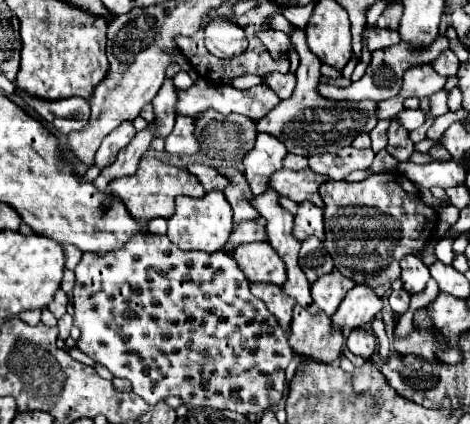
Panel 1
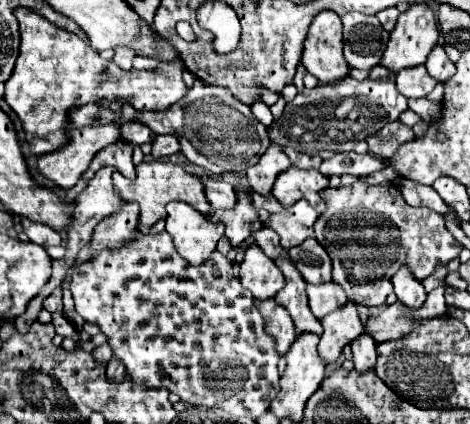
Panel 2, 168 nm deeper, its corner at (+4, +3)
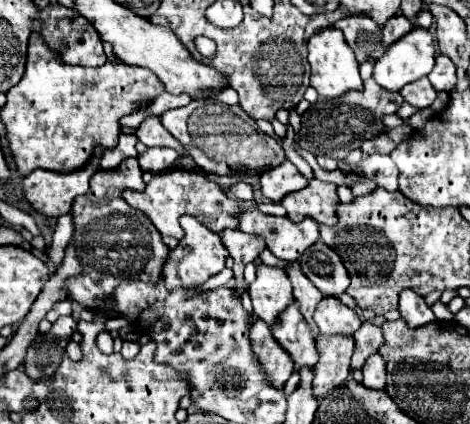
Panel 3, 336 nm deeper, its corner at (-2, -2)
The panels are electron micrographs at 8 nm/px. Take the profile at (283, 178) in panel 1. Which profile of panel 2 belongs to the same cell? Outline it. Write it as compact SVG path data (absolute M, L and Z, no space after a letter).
M291 166L275 180L271 194L283 204L291 206L297 200L307 200L319 214L325 212L325 202L319 196L329 186L329 180L319 170L301 170Z

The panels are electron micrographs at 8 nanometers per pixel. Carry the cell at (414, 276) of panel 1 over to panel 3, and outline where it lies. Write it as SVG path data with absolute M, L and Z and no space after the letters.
M405 289L399 295L399 311L401 311L401 317L407 321L407 325L411 327L419 327L435 321L435 315L431 307L425 303L425 299L411 289Z

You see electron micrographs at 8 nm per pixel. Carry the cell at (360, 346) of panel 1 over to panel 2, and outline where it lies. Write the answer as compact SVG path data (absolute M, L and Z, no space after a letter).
M361 334L359 338L355 338L351 342L353 348L353 362L355 362L355 370L357 372L369 372L375 368L377 362L377 352L375 352L375 340L371 336Z

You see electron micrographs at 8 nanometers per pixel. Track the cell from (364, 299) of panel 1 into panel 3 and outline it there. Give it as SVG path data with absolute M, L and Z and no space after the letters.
M319 335L319 363L315 365L313 391L317 397L343 385L351 373L351 353L355 339L347 335Z

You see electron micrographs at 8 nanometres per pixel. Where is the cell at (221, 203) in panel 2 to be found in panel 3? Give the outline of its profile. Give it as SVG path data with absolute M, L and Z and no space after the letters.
M253 209L233 213L233 219L241 231L265 237L267 249L283 261L297 261L305 249L319 241L319 223L311 221L311 217L295 223L287 215L275 217Z

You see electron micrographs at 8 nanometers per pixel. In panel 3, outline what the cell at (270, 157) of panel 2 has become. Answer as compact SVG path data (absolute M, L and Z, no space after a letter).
M285 159L279 167L261 173L261 191L273 203L281 201L291 191L303 189L307 183L309 181L299 173L299 169L289 159Z

